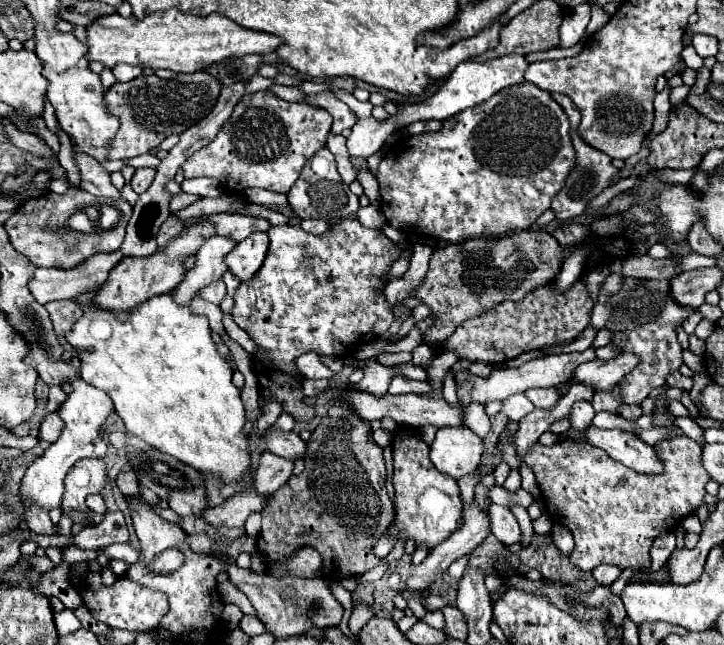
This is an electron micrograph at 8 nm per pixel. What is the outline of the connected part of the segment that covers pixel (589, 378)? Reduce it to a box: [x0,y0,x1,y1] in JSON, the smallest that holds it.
[574,353,638,391]

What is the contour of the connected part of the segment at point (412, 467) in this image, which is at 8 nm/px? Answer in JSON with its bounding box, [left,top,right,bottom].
[392,425,462,549]

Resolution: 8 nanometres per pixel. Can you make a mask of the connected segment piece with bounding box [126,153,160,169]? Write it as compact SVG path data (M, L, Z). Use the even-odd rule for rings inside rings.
M142 155L142 157L134 157L134 159L130 159L130 161L126 161L126 163L130 163L134 169L138 169L138 167L156 167L158 163L160 163L160 159L156 157L156 155Z

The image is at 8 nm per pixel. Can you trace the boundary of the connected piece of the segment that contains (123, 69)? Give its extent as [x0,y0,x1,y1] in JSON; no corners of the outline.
[112,65,142,81]

